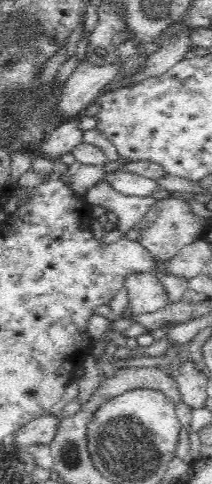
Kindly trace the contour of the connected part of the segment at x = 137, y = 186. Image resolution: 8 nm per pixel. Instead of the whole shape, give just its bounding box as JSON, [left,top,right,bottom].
[103,170,159,196]

